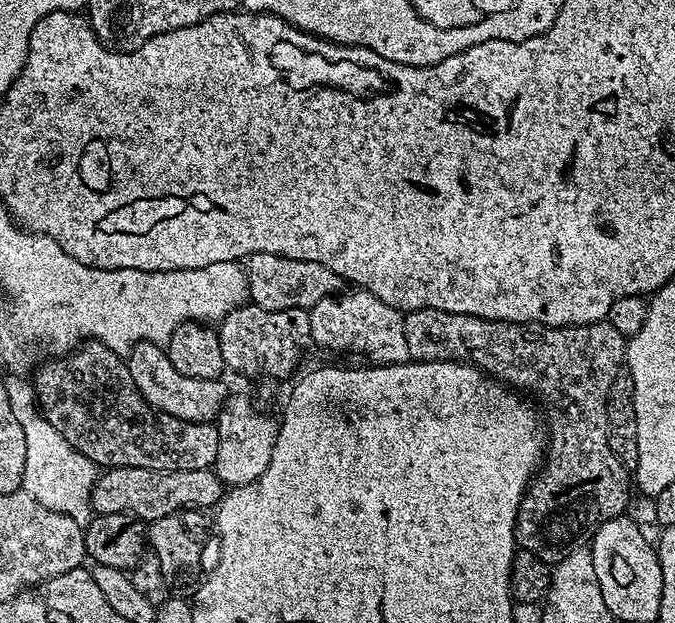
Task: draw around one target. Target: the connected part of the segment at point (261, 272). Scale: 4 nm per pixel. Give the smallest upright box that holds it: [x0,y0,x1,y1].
[243,254,342,310]

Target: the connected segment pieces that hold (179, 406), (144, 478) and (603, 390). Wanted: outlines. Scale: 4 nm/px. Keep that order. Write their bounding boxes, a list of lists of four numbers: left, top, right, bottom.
[[126,340,226,424],[91,468,226,522],[404,308,630,566]]

